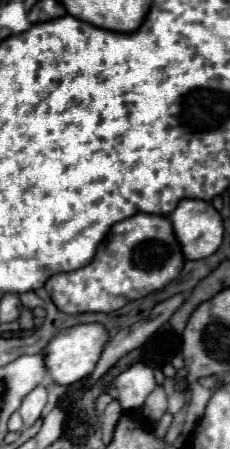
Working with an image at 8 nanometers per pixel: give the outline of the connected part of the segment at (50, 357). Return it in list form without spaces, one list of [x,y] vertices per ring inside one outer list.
[[[83,323],[83,325],[63,329],[59,335],[55,335],[49,341],[49,345],[47,345],[45,353],[43,353],[45,367],[47,367],[49,375],[51,375],[51,379],[57,385],[75,385],[79,381],[83,381],[95,369],[107,339],[109,339],[109,335],[107,335],[105,327],[99,325],[99,323]]]

